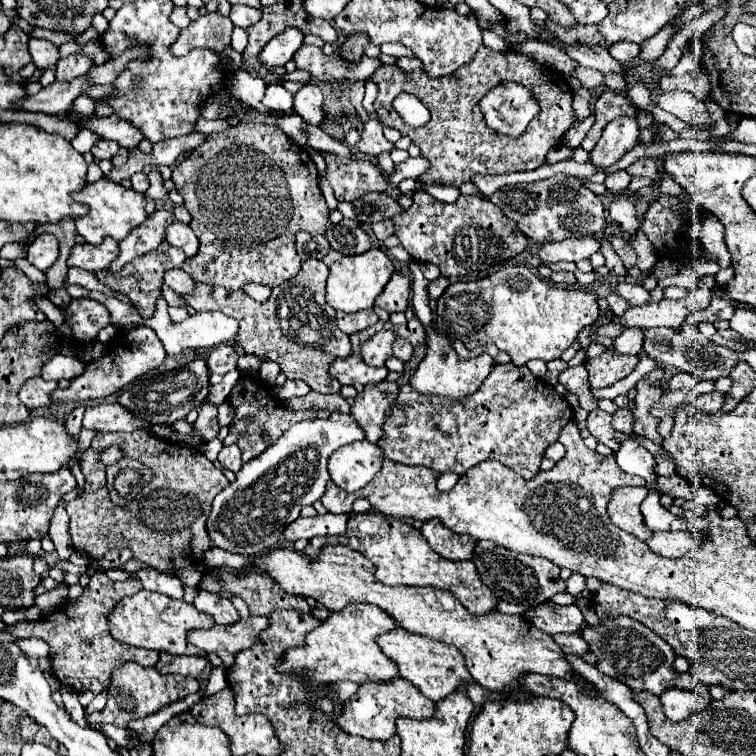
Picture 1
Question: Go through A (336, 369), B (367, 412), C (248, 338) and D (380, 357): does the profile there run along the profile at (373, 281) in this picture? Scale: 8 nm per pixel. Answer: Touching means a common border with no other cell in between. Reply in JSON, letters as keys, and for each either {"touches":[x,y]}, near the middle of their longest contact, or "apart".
{"A":"apart","B":"apart","C":{"touches":[325,292]},"D":"apart"}

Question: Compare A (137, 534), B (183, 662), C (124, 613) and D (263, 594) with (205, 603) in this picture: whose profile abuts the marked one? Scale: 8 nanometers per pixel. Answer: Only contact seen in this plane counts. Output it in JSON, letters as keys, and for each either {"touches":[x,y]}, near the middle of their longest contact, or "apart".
{"A":"apart","B":"apart","C":{"touches":[203,612]},"D":{"touches":[214,592]}}

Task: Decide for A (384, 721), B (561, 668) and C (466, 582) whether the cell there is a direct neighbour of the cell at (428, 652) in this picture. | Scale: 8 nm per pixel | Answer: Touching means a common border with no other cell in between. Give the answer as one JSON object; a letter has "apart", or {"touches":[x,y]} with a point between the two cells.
{"A":{"touches":[416,688]},"B":{"touches":[443,643]},"C":"apart"}

